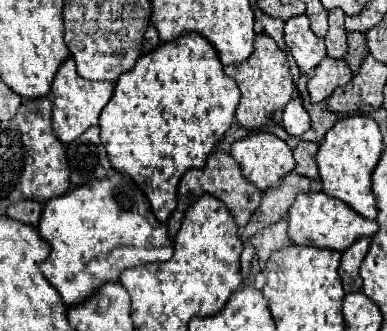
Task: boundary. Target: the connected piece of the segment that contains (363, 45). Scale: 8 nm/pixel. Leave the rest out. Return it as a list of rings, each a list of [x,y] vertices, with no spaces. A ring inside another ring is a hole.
[[[349,32],[347,34],[347,44],[349,44],[349,50],[347,50],[345,62],[349,64],[349,68],[353,70],[353,74],[357,74],[359,68],[361,68],[363,58],[369,54],[367,52],[367,42],[365,42],[365,34],[361,34],[361,32]]]

